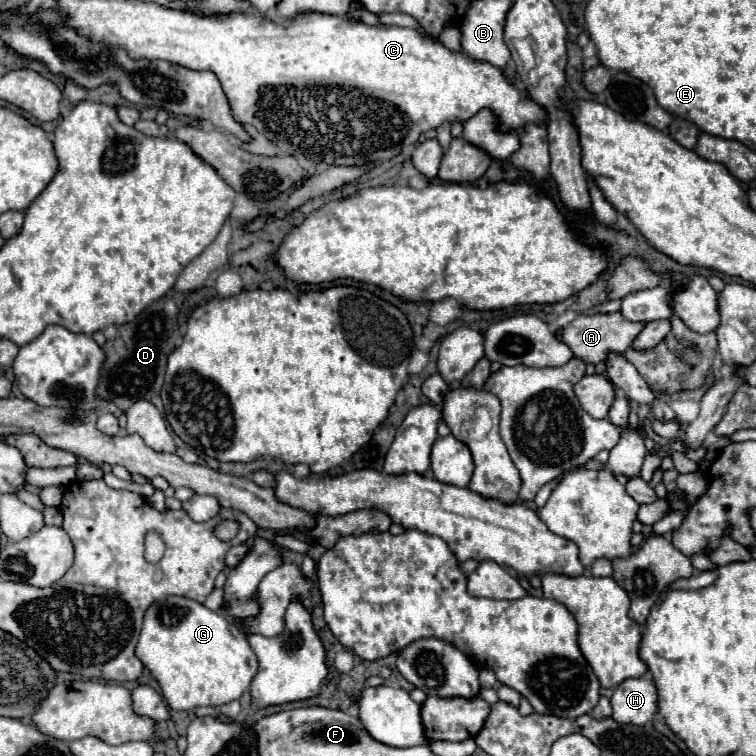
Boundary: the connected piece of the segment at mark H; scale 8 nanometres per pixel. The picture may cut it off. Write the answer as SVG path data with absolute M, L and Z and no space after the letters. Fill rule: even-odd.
M628 678L622 684L618 684L610 698L612 718L620 724L644 726L654 718L658 710L656 702L658 696L652 680Z

